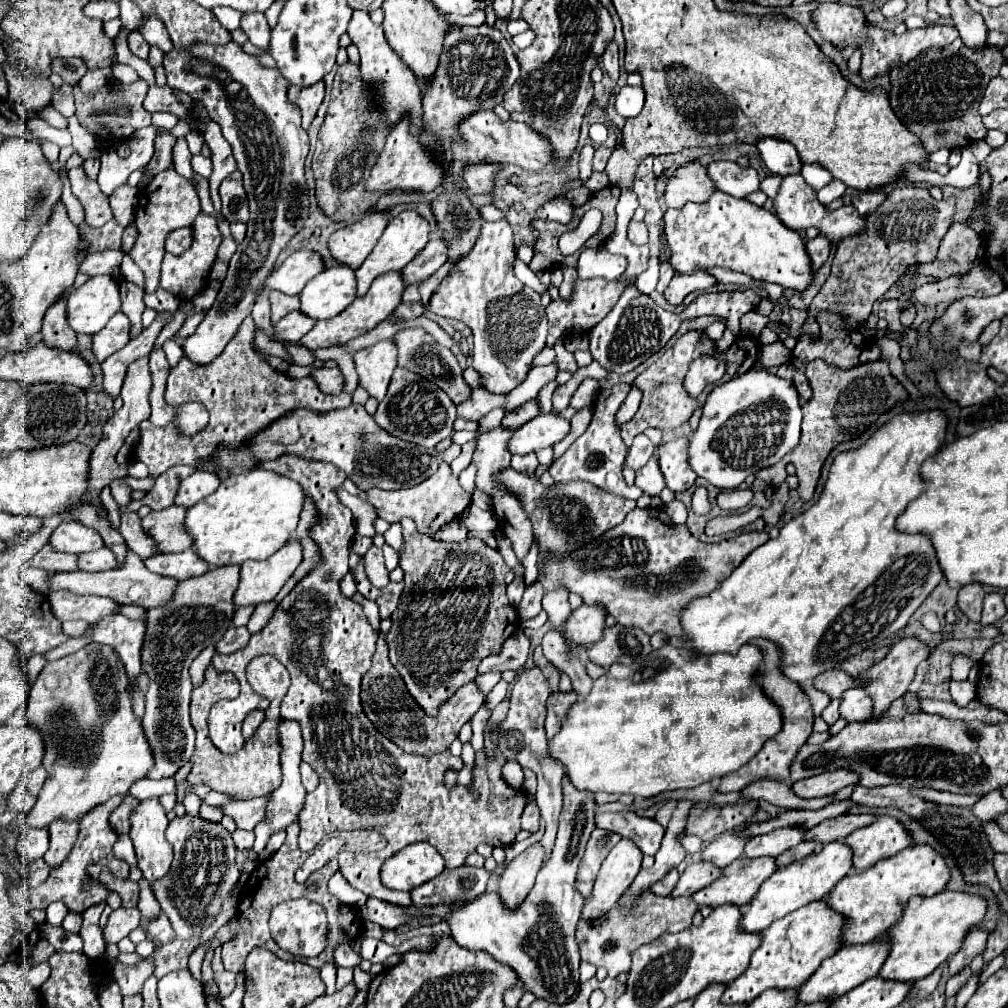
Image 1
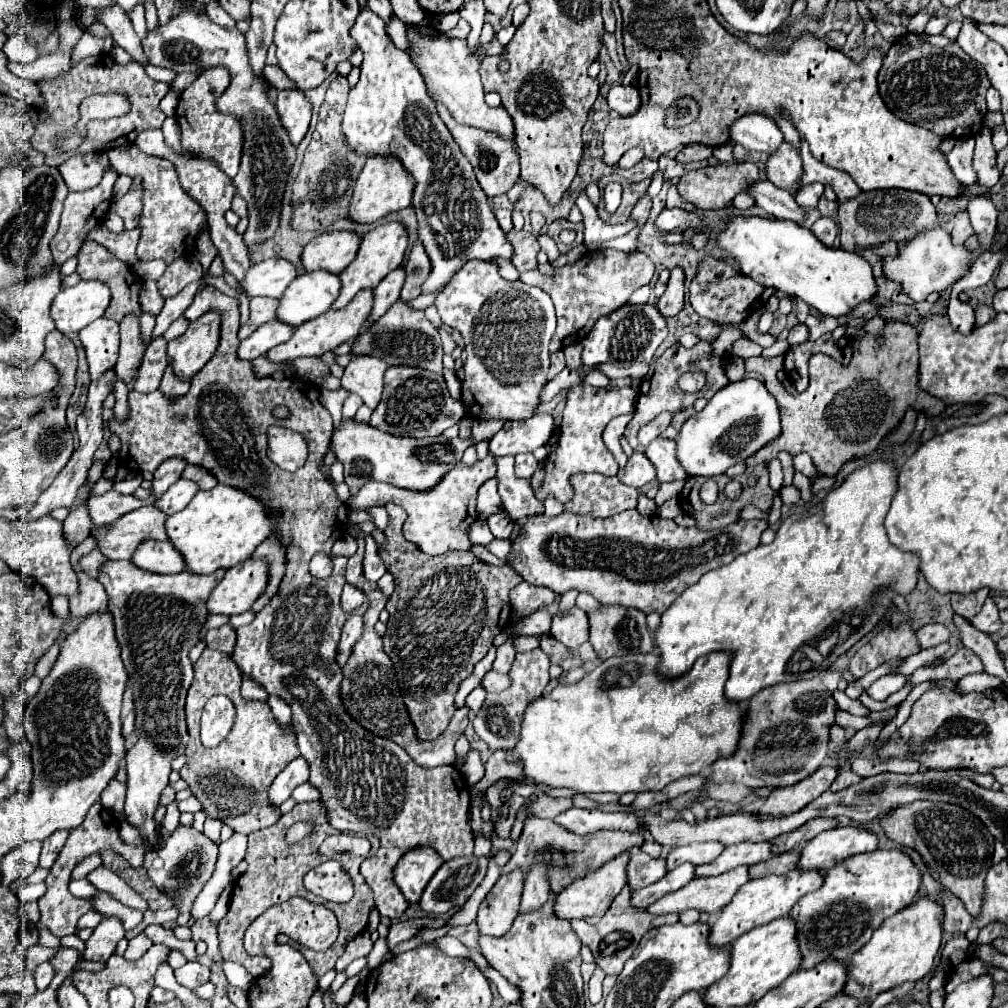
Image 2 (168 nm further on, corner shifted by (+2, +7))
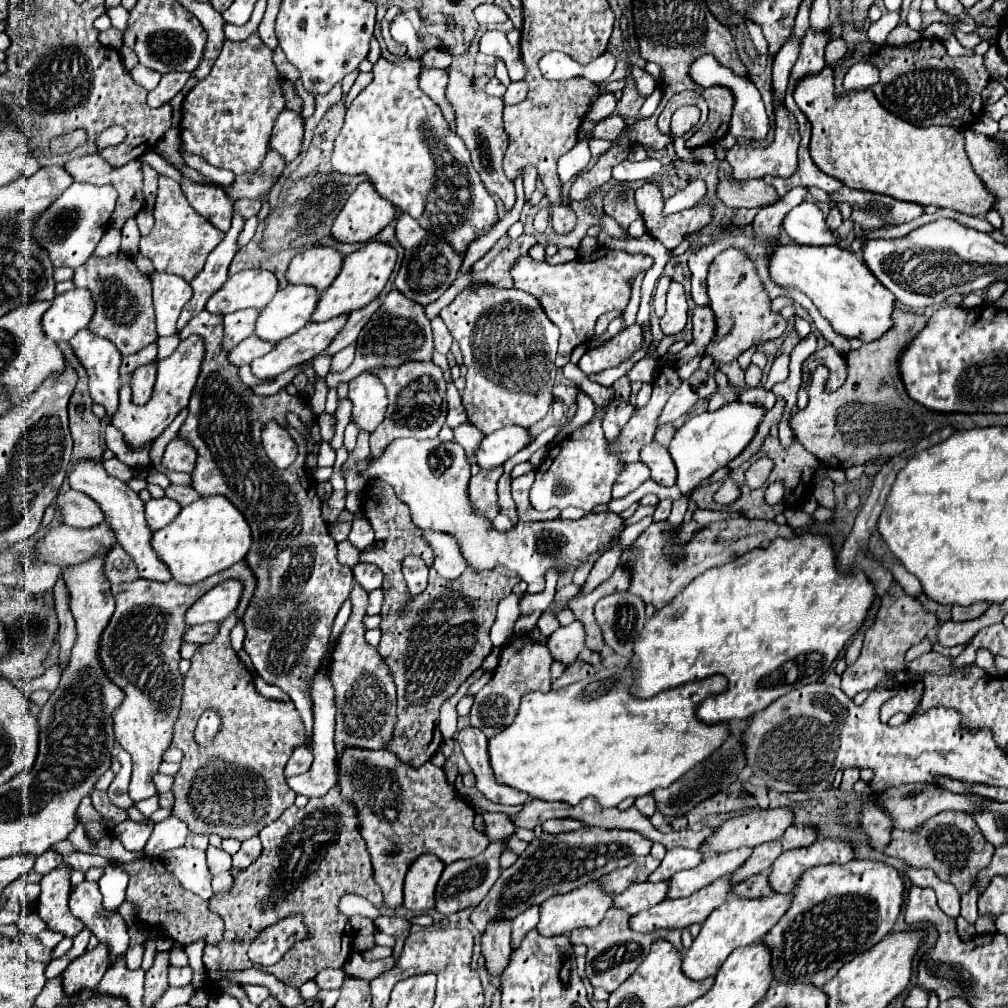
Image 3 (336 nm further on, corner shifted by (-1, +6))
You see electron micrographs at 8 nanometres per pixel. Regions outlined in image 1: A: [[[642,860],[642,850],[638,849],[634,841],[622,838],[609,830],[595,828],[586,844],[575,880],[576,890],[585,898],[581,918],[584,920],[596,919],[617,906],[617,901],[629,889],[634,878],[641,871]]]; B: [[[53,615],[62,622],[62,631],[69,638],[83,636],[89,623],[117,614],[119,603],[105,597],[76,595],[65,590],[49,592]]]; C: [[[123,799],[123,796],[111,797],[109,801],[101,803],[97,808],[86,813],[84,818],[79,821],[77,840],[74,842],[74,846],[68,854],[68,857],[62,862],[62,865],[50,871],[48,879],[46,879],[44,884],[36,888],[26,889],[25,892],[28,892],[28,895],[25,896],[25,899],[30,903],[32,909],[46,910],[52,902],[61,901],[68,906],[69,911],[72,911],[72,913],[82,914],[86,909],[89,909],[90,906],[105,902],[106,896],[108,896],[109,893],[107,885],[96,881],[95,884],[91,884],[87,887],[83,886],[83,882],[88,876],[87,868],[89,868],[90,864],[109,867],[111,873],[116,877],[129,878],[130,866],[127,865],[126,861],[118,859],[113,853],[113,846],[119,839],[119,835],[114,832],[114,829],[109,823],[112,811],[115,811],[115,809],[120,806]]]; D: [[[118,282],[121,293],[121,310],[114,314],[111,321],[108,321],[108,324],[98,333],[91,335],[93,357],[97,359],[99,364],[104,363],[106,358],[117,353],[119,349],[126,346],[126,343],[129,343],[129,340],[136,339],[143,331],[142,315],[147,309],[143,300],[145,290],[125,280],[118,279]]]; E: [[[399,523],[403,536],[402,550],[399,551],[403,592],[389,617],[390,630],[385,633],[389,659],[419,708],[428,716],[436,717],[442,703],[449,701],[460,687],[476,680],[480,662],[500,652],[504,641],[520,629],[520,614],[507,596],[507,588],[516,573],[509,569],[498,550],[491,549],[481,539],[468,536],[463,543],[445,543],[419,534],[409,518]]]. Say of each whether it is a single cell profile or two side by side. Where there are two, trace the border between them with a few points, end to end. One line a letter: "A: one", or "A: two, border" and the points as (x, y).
A: two, border (623, 838), (603, 859), (595, 874), (590, 891), (584, 897)
B: two, border (62, 622), (70, 618), (83, 618), (88, 623)
C: one
D: two, border (121, 310), (129, 322), (130, 339)
E: one

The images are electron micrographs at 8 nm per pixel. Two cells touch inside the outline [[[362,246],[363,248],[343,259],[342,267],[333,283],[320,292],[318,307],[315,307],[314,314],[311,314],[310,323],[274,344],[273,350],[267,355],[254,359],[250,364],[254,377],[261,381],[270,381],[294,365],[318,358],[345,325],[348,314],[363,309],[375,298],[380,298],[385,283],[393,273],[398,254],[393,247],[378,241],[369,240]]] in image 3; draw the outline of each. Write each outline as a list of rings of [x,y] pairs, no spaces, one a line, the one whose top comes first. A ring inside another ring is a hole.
[[[369,240],[362,246],[363,248],[343,259],[342,267],[333,283],[320,292],[318,307],[315,307],[314,314],[311,314],[310,322],[320,323],[339,315],[351,314],[363,309],[375,298],[380,298],[385,283],[393,273],[398,254],[393,247],[378,241]]]
[[[348,314],[339,315],[338,317],[320,323],[307,323],[307,326],[302,327],[302,329],[293,333],[293,335],[289,335],[289,337],[274,344],[273,350],[269,351],[267,355],[254,359],[250,364],[251,374],[261,381],[270,381],[294,365],[306,363],[306,361],[318,358],[318,356],[327,349],[331,341],[333,341],[335,335],[337,335],[345,325],[347,318]]]

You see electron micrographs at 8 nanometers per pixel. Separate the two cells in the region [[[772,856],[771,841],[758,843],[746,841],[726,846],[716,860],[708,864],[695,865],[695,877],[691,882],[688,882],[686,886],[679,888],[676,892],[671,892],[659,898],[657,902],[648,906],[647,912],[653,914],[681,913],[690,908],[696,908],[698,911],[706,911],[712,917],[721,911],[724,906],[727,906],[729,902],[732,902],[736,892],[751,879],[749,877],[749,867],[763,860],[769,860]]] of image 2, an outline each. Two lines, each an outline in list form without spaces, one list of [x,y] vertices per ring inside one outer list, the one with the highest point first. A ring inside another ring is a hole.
[[[771,841],[739,842],[735,845],[726,846],[716,860],[708,864],[695,865],[695,877],[715,876],[737,868],[737,866],[752,867],[758,862],[769,860],[772,856]]]
[[[737,866],[728,872],[711,877],[694,877],[686,886],[679,888],[676,892],[666,894],[657,902],[652,903],[651,906],[648,906],[647,912],[653,914],[681,913],[690,908],[696,908],[698,911],[706,911],[712,917],[724,906],[727,906],[729,902],[732,902],[736,892],[750,879],[749,866]]]

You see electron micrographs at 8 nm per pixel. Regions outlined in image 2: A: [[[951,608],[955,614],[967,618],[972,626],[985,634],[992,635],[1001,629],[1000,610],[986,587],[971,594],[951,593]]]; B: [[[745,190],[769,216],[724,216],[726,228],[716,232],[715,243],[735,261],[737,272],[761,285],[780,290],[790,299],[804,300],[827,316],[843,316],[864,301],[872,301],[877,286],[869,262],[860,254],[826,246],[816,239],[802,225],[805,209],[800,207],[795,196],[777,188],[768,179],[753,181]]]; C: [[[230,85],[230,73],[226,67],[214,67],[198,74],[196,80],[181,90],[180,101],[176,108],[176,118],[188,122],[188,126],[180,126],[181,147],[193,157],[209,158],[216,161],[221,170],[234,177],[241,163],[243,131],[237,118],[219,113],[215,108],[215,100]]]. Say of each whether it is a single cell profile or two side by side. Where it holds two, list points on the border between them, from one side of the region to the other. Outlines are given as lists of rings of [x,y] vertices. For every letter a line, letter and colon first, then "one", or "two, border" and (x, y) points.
A: two, border (991, 594), (985, 599), (981, 608), (968, 620)
B: two, border (769, 216), (792, 219), (801, 225)
C: one

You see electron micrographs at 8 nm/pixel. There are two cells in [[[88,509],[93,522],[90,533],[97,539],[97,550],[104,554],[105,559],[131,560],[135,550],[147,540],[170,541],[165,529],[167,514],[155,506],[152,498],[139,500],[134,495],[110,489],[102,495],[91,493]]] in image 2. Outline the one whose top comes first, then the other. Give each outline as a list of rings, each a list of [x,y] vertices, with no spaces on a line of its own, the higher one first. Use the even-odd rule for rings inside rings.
[[[110,489],[102,495],[91,493],[88,509],[90,516],[92,516],[93,525],[107,526],[107,524],[116,522],[125,514],[153,502],[152,498],[139,500],[134,495],[125,495],[117,492],[116,489]]]
[[[155,503],[142,506],[136,511],[125,514],[114,523],[107,526],[92,525],[91,535],[97,539],[97,550],[104,554],[105,559],[110,560],[131,560],[135,550],[147,540],[156,542],[169,542],[168,533],[165,529],[167,514],[164,513]]]

